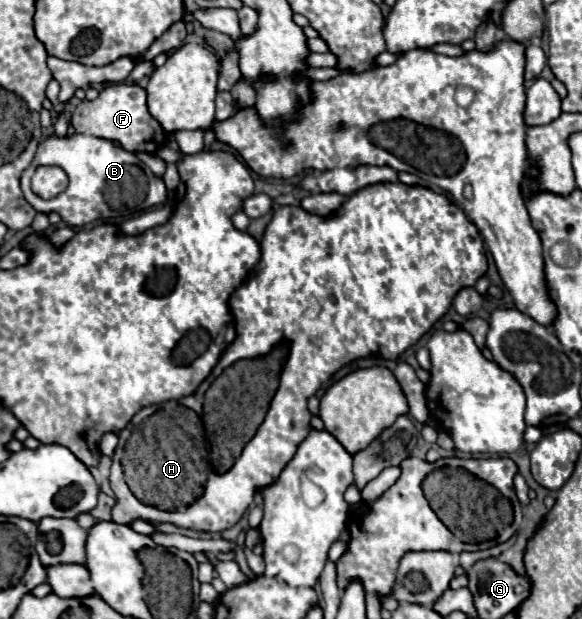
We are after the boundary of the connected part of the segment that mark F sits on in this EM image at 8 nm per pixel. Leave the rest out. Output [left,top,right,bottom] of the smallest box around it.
[72,83,166,153]

